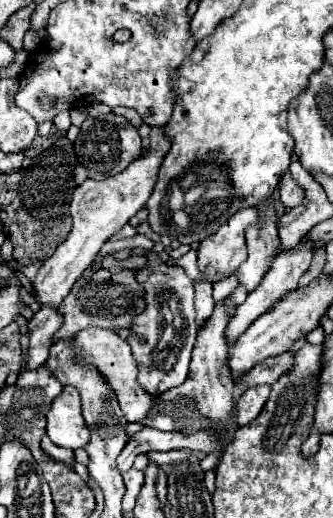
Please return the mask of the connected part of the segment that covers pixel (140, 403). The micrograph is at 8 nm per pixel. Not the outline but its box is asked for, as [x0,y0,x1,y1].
[74,328,156,422]

